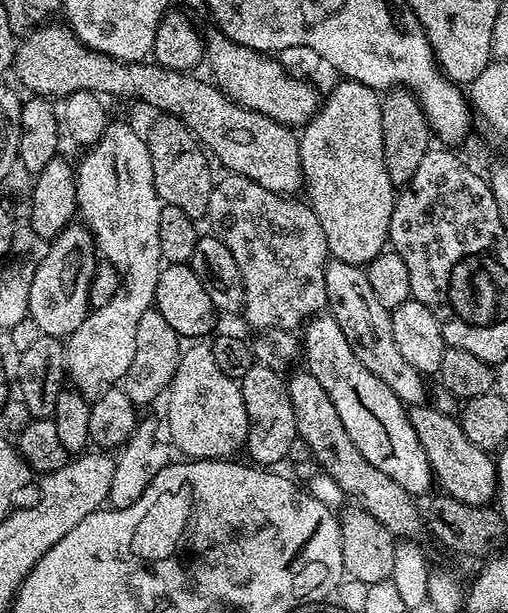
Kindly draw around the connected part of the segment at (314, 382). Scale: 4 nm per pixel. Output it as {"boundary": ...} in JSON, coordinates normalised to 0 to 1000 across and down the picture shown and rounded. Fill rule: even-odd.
{"boundary":[[[589,599],[563,617],[565,643],[577,657],[577,684],[581,685],[581,705],[587,718],[596,719],[612,737],[618,757],[628,757],[626,763],[644,772],[659,783],[677,801],[701,804],[709,811],[713,829],[720,830],[726,840],[734,840],[768,869],[776,869],[780,878],[809,879],[819,874],[825,856],[829,863],[829,830],[817,825],[819,812],[789,788],[774,788],[758,768],[734,762],[711,736],[695,724],[695,716],[687,716],[687,703],[679,703],[679,690],[671,690],[671,677],[663,677],[663,664],[656,664],[656,651],[648,651],[640,631],[632,631],[632,623],[624,620],[624,612],[616,612],[602,599]]]}

